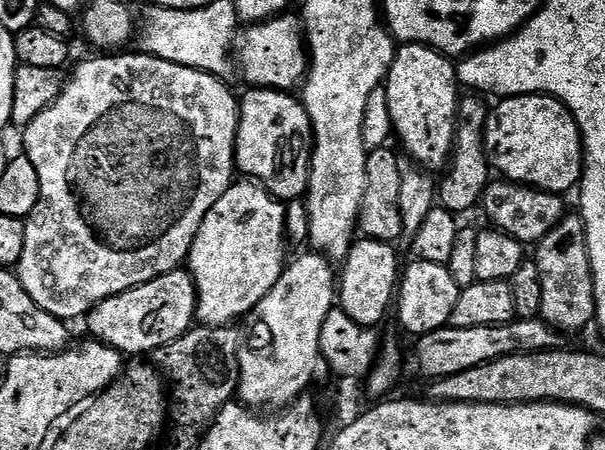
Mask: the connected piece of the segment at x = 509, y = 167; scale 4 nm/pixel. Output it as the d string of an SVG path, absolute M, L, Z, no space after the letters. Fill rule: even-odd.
M525 94L522 96L510 96L499 101L500 104L491 109L488 114L488 121L484 127L484 149L488 155L488 167L493 173L499 174L503 179L513 184L527 184L529 188L536 188L540 192L554 192L557 194L568 194L568 191L579 185L581 176L584 175L584 139L580 137L580 128L576 120L570 114L570 110L560 100L554 99L547 94Z

